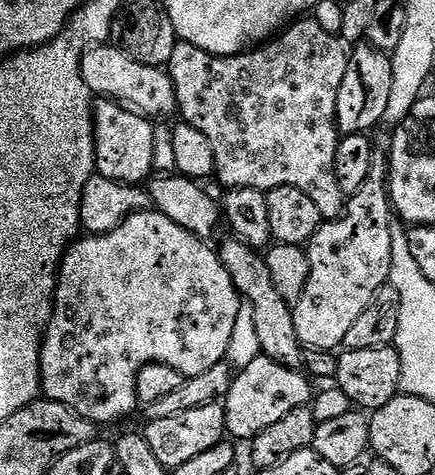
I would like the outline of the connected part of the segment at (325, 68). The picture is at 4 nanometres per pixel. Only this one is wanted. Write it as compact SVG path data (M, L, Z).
M298 19L285 31L279 32L269 43L263 44L253 51L236 53L232 57L215 57L213 53L204 51L192 43L179 40L172 51L168 72L174 84L177 112L179 114L182 112L181 120L185 124L196 127L196 131L200 131L208 138L208 143L212 143L214 172L219 184L225 186L227 190L252 187L253 189L269 191L285 185L296 187L300 191L304 191L304 195L308 195L308 199L312 199L312 203L316 203L316 208L320 210L323 219L333 219L342 216L344 212L344 195L340 191L340 185L336 183L336 175L334 174L336 147L340 140L338 120L336 119L336 95L340 95L340 83L344 83L344 71L349 62L347 46L335 34L324 31L315 19Z

